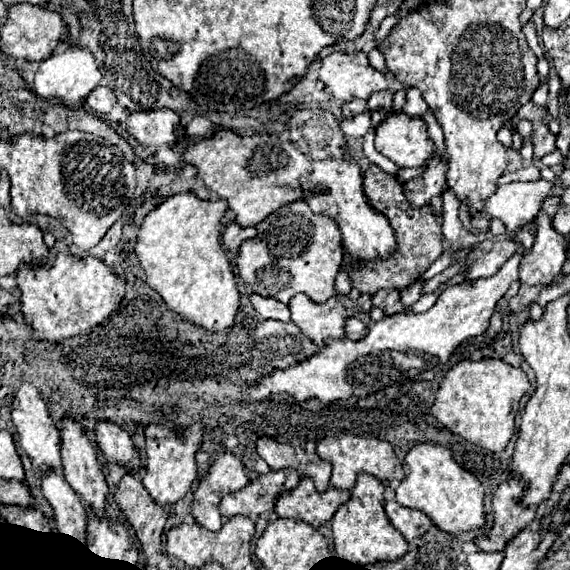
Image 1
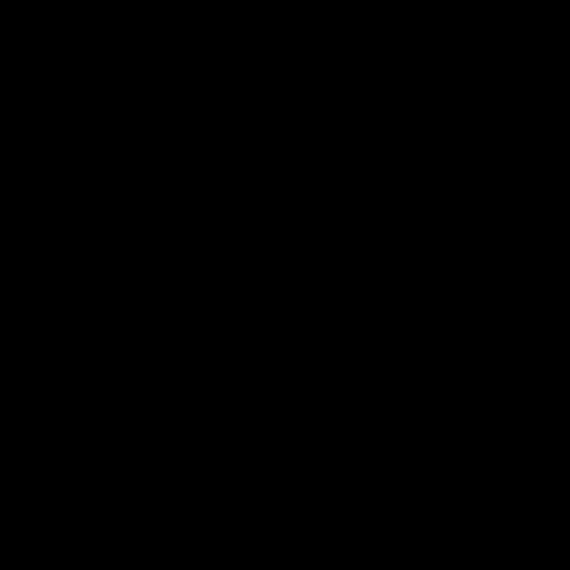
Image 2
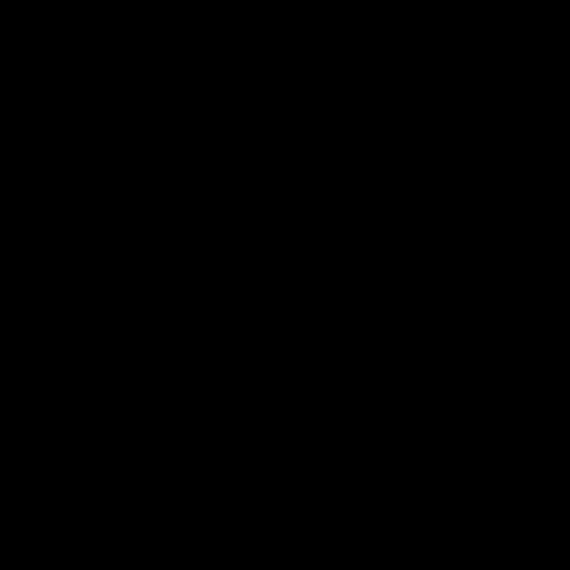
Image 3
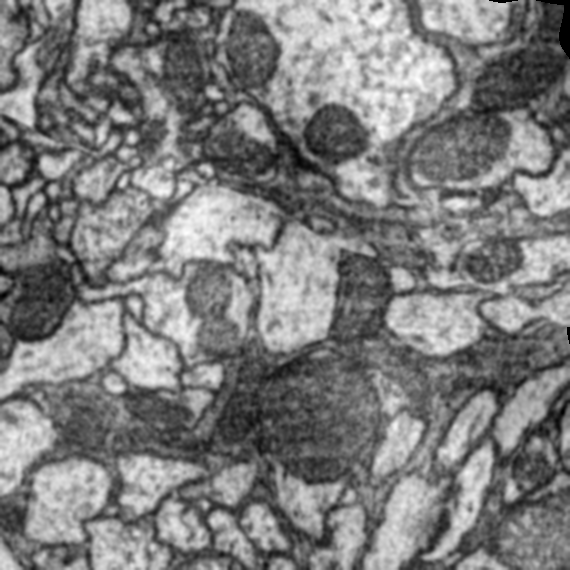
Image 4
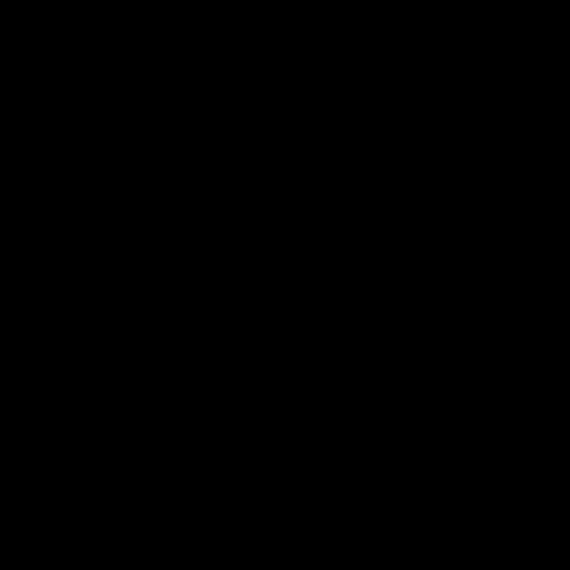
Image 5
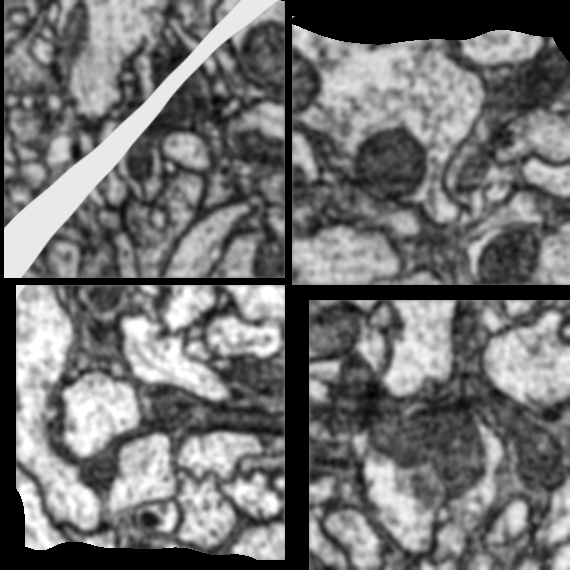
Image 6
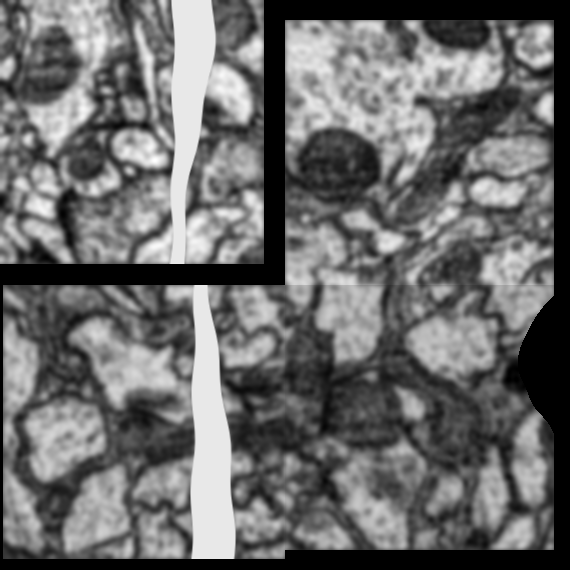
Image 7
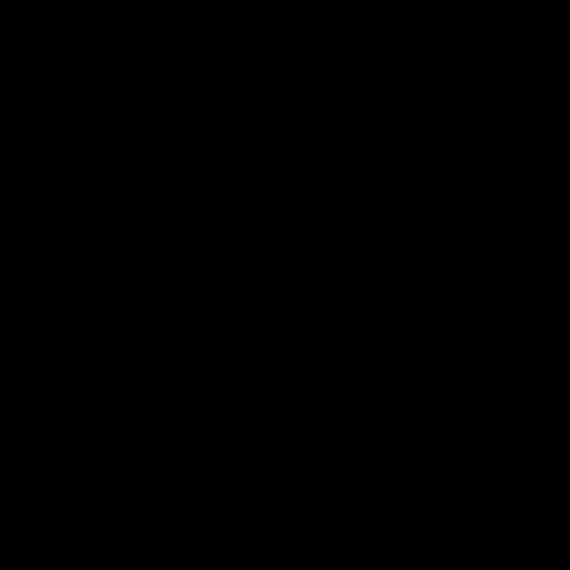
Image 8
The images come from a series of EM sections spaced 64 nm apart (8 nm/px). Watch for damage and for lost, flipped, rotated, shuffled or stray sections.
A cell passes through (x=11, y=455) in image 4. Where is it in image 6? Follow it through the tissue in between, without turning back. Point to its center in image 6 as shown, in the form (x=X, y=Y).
(x=97, y=409)

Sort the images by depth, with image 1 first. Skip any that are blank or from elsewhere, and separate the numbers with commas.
1, 7, 6, 4

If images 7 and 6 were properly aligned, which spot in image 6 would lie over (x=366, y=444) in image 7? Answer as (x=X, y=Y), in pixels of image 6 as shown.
(x=411, y=447)

